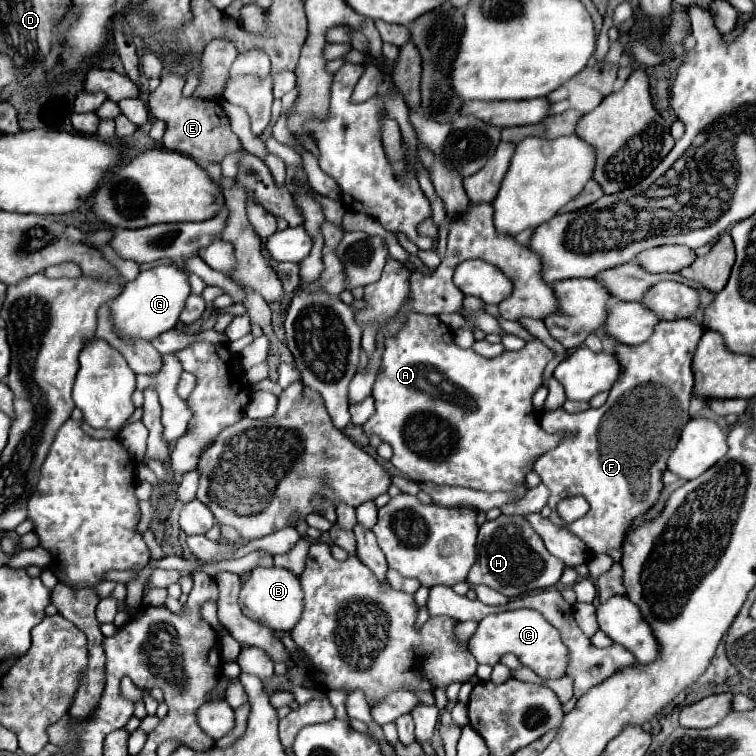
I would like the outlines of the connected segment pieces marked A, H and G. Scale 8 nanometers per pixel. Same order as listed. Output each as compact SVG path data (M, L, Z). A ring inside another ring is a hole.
M408 315L408 321L400 329L400 333L396 337L386 339L384 345L386 345L386 349L384 349L384 357L382 357L382 369L380 369L376 383L374 383L374 389L372 389L372 395L376 399L376 413L362 425L362 429L368 437L378 435L382 441L390 443L390 447L394 451L394 455L390 459L392 465L416 483L432 481L436 485L458 485L458 487L470 487L470 489L484 491L484 493L506 491L506 493L514 493L516 499L522 499L526 495L524 479L526 479L526 473L530 471L530 463L558 445L558 437L544 433L544 429L540 427L540 421L538 421L534 405L532 405L532 395L542 387L544 367L554 357L554 353L542 341L536 339L536 341L528 341L526 347L520 351L504 351L502 355L498 355L494 359L486 359L486 357L476 355L472 349L456 347L456 343L452 341L452 331L446 329L446 325L434 315Z
M500 515L494 521L486 521L480 527L478 541L478 561L470 569L470 575L466 579L468 583L488 585L506 597L516 597L532 589L546 589L550 585L556 585L562 577L564 563L546 551L540 535L520 515Z
M158 265L154 269L142 271L134 281L126 283L122 293L112 301L112 319L118 331L130 339L154 339L156 335L172 329L190 295L188 273L174 265Z

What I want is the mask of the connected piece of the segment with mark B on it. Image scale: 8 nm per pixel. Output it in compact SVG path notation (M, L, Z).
M254 567L248 575L248 581L244 581L244 585L242 585L242 591L238 595L238 605L250 613L246 617L250 617L252 621L266 625L268 629L272 629L276 633L288 633L300 621L302 607L304 607L300 581L294 573L290 573L286 569Z

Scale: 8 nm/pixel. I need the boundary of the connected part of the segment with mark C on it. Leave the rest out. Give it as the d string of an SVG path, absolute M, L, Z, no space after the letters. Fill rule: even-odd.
M516 609L488 615L478 623L476 633L468 641L468 649L478 663L486 665L496 665L504 653L514 653L522 665L530 667L544 679L562 677L568 663L568 649L560 641L560 633L556 633L556 629L550 623L546 623L546 619L534 609Z

